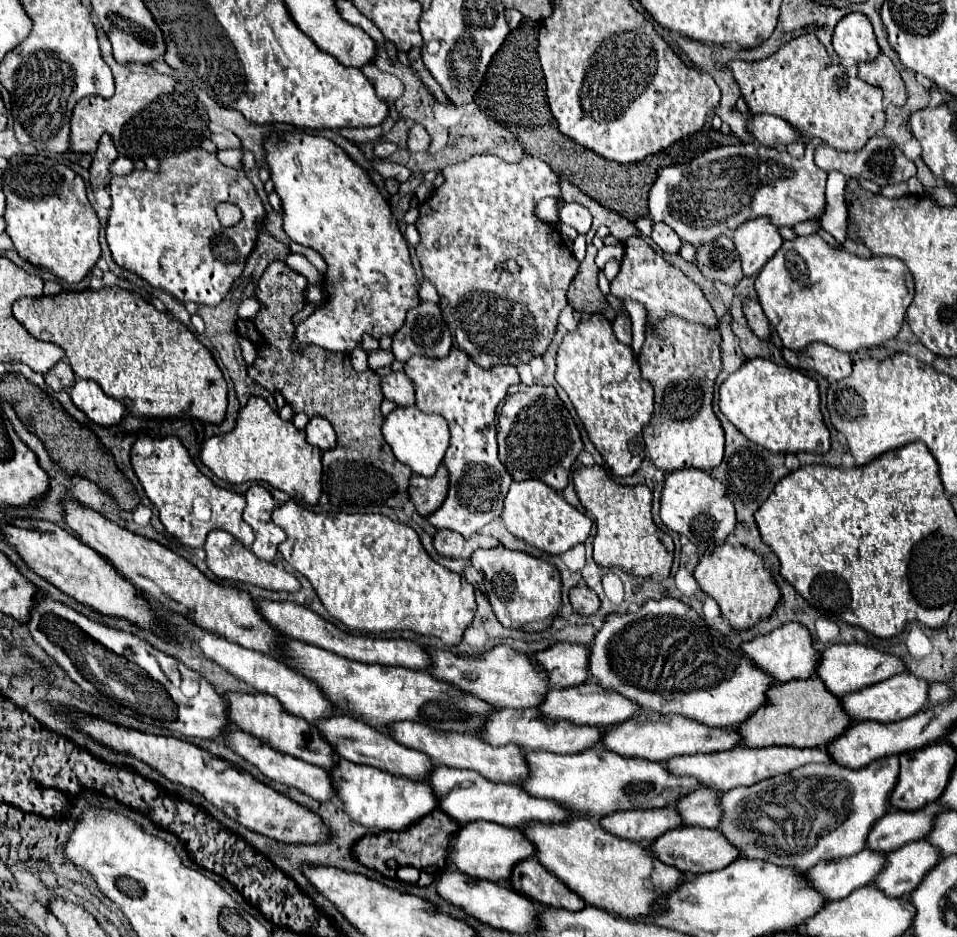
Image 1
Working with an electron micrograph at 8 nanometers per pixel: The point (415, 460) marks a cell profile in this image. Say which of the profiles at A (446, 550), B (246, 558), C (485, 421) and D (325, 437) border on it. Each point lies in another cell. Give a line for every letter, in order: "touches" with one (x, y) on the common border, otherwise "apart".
A: apart
B: apart
C: touches (446, 422)
D: apart

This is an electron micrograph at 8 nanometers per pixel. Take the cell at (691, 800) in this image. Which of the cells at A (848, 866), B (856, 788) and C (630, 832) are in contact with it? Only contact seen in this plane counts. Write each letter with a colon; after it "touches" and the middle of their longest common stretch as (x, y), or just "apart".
A: apart
B: touches (722, 810)
C: touches (680, 814)

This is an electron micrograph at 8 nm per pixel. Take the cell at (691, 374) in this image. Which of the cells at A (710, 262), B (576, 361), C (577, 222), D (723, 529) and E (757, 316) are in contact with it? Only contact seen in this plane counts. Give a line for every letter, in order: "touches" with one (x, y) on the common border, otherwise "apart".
A: apart
B: touches (653, 403)
C: apart
D: touches (689, 466)
E: apart

